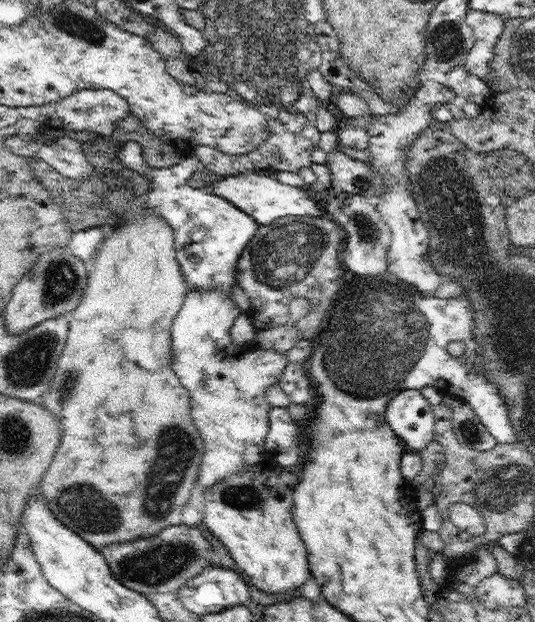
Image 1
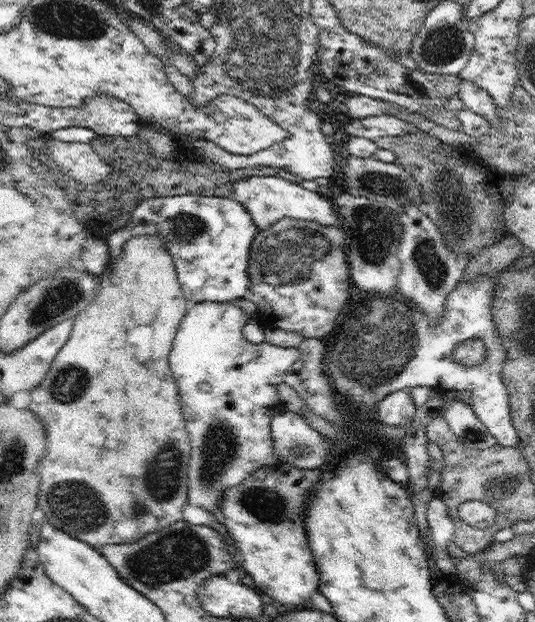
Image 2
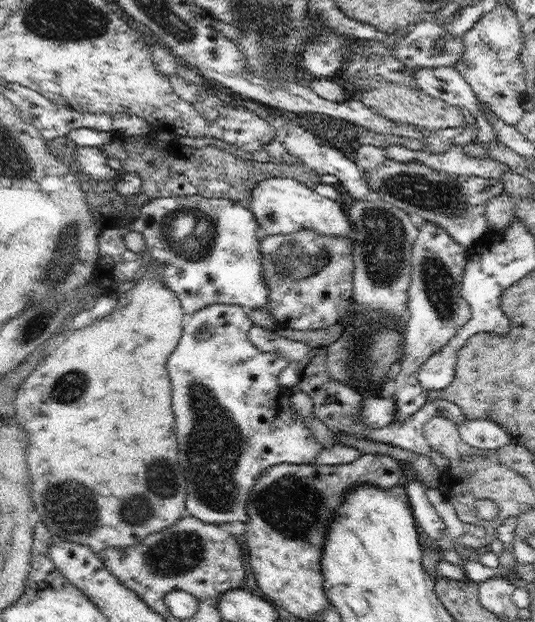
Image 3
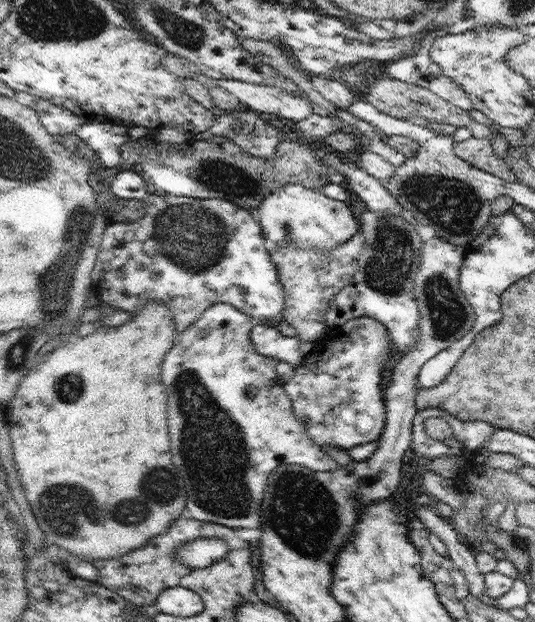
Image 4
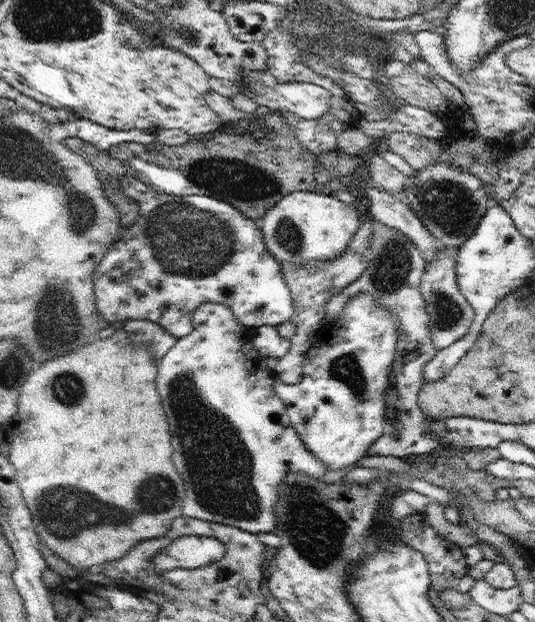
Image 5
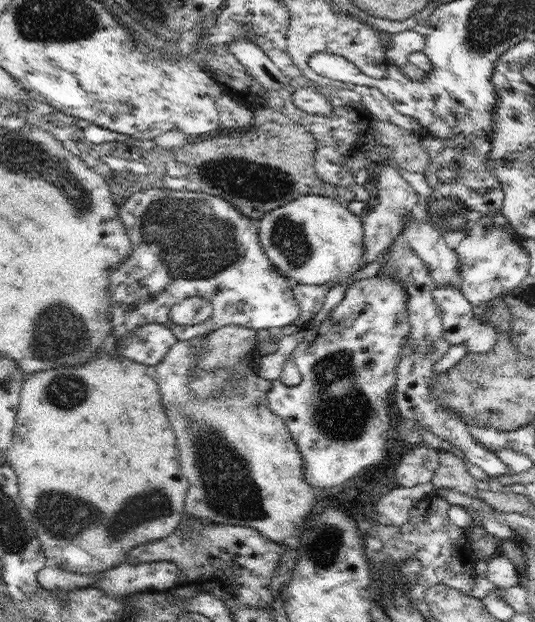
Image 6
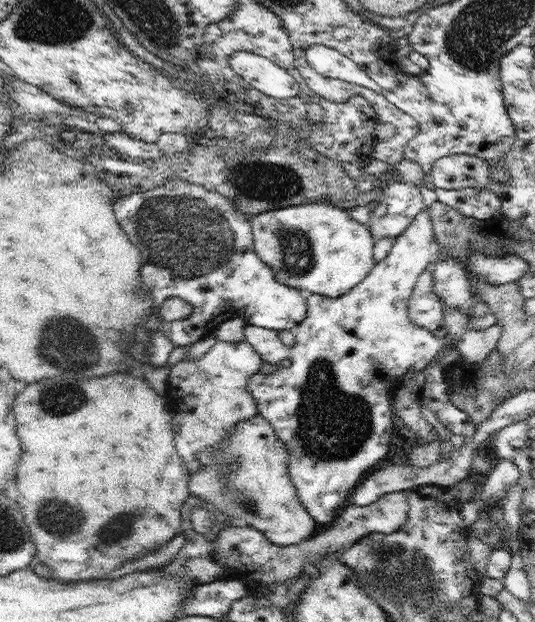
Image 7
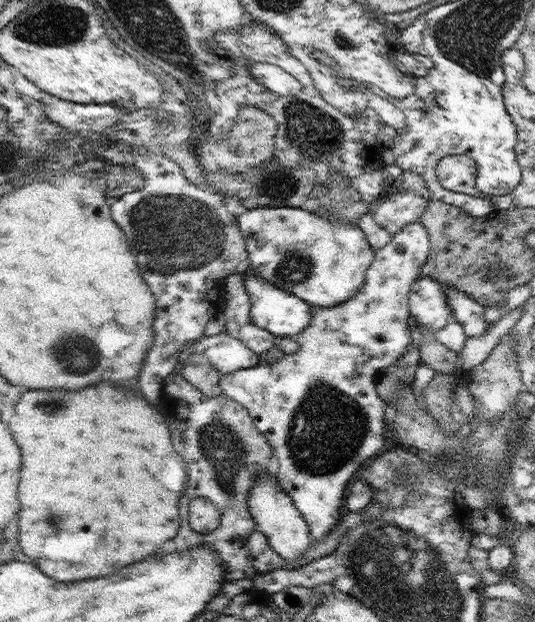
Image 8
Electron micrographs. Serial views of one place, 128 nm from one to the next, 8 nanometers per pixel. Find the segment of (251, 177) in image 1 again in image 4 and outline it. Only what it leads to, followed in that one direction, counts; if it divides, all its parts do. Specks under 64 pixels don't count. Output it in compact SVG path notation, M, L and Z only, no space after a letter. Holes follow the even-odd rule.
M294 182L269 194L258 209L264 238L280 246L296 243L303 249L316 247L327 251L349 241L360 230L358 219L344 201L336 201L324 195L322 190L309 189Z

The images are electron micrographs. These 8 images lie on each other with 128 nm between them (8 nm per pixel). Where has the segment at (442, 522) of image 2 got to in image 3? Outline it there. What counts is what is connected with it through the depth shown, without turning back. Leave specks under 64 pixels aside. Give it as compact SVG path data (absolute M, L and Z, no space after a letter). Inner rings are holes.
M427 488L426 497L436 509L436 513L444 521L444 532L434 543L439 552L453 550L453 542L462 534L465 534L465 523L460 520L455 512L453 504L445 497L439 489Z

